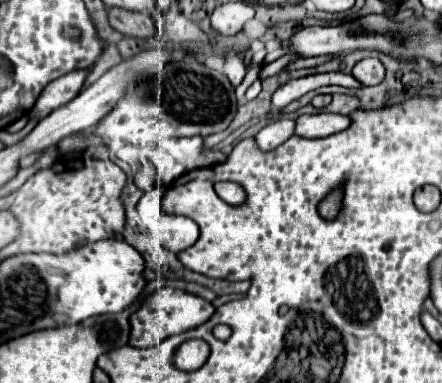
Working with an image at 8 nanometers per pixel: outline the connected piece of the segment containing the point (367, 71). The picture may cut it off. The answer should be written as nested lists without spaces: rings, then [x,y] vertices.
[[[365,58],[355,64],[353,76],[363,84],[363,86],[377,86],[385,80],[385,68],[377,58]]]

